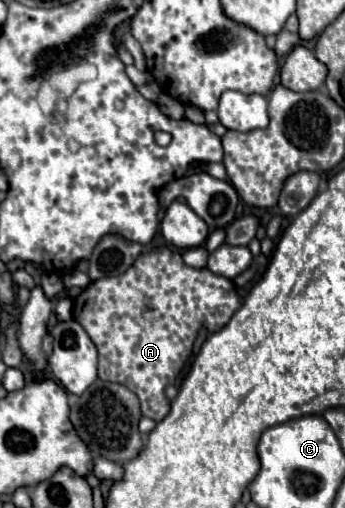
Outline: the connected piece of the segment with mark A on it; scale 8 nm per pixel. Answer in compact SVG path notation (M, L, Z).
M157 248L149 254L139 256L127 272L91 282L75 298L73 318L87 330L89 338L99 350L99 378L127 386L141 400L143 416L161 422L169 412L165 386L173 384L183 370L183 364L193 352L199 328L207 326L209 332L223 328L239 306L241 302L231 280L211 274L207 268L189 268L183 264L177 252L169 248Z

